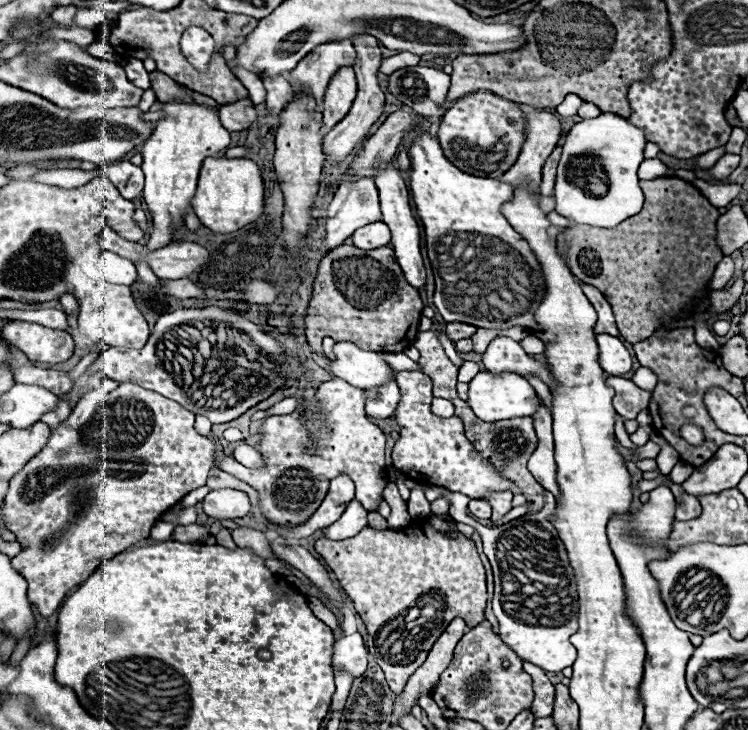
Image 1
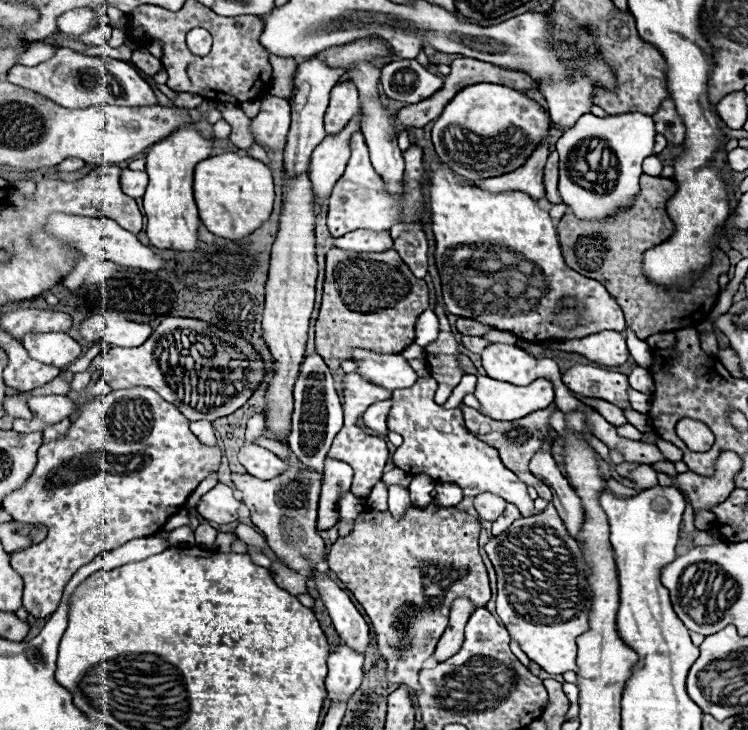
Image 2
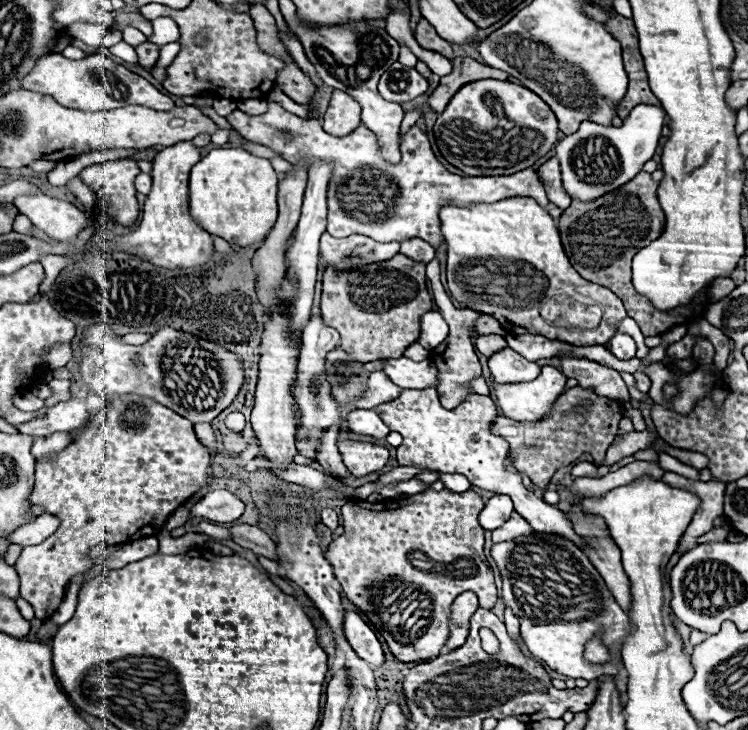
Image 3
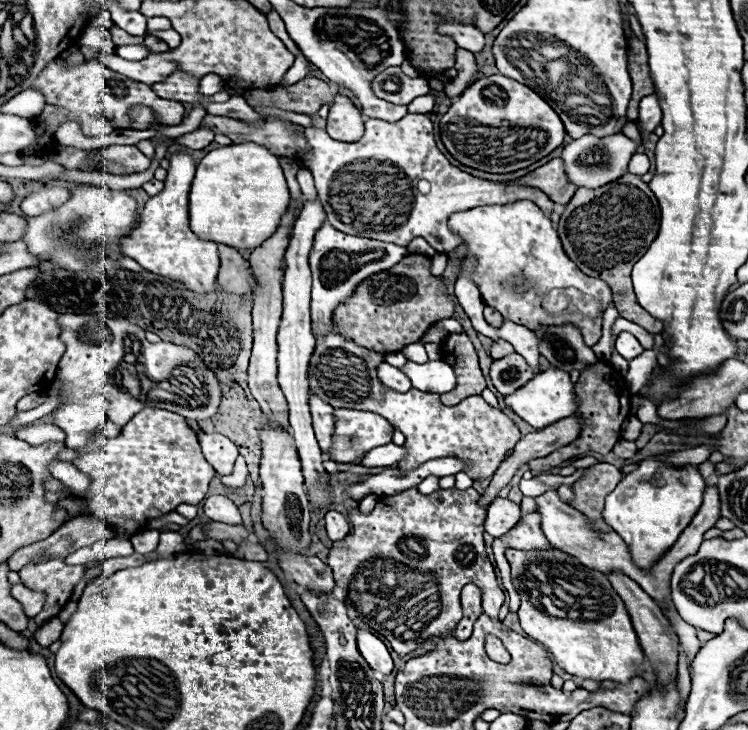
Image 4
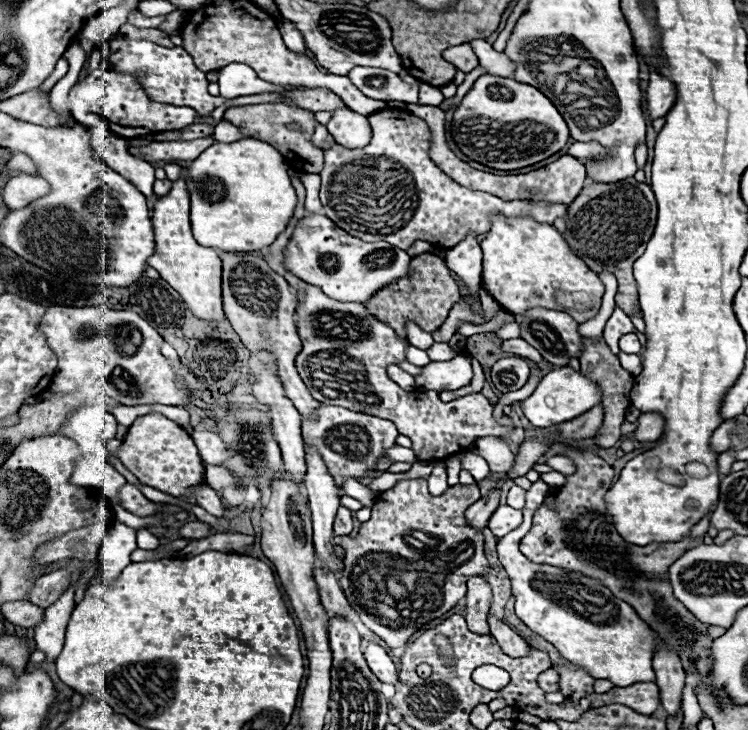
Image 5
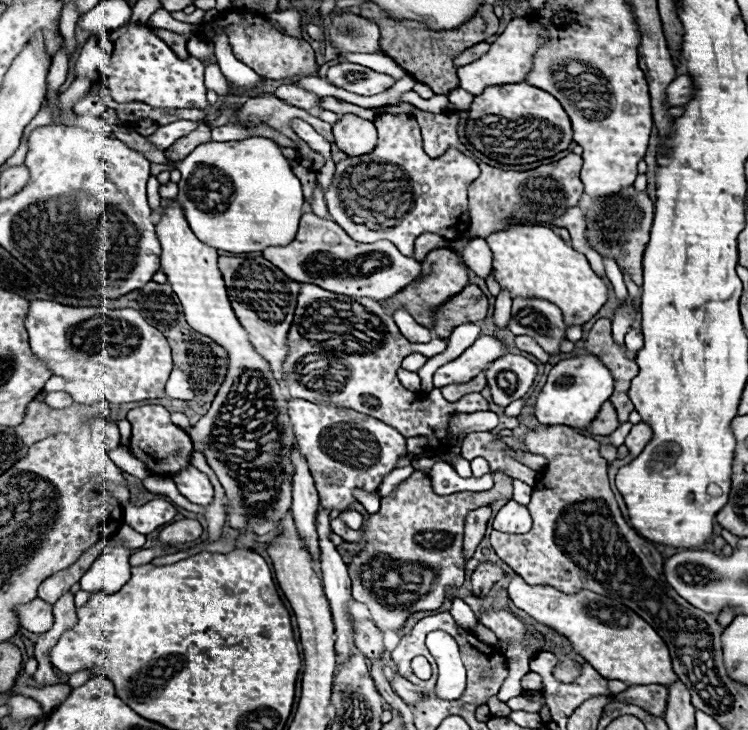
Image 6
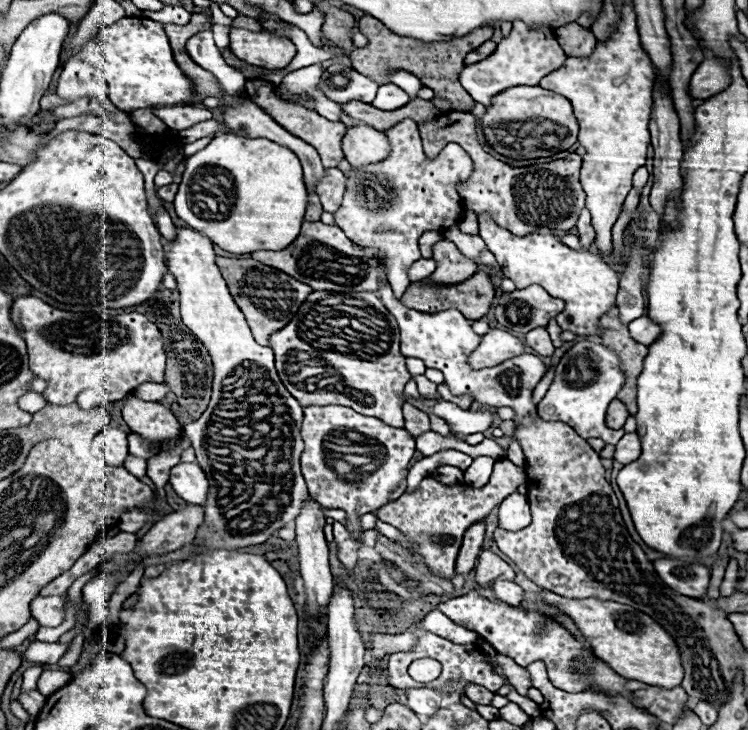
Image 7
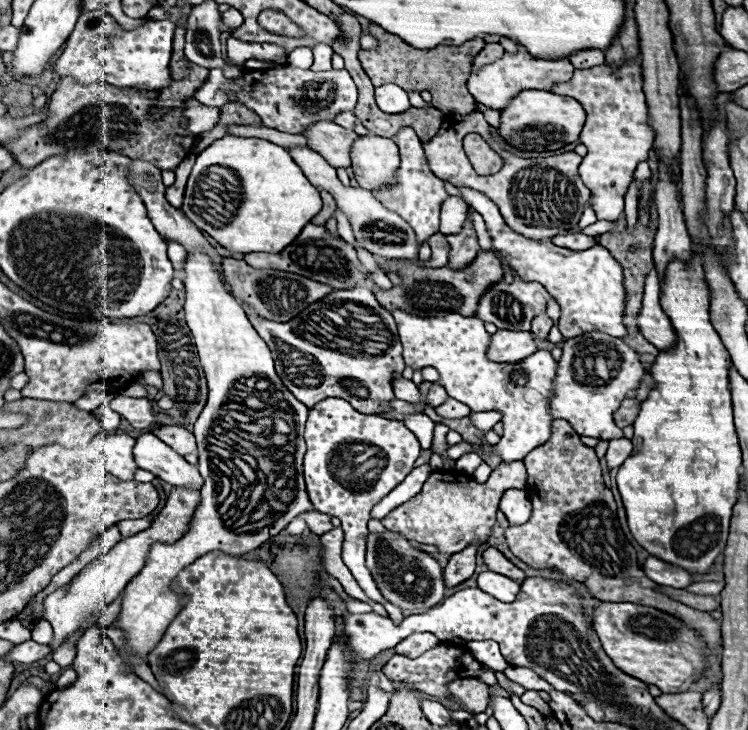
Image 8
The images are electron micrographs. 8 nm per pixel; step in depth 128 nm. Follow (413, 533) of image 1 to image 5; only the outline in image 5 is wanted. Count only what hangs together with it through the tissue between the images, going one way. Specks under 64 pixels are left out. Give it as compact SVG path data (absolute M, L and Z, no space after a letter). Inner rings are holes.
M424 478L398 482L394 488L380 494L380 500L372 506L372 518L360 524L356 538L334 538L334 542L346 552L342 558L344 568L340 570L342 588L348 588L356 560L360 560L360 556L368 556L368 552L392 552L392 556L404 556L404 560L444 560L444 568L448 568L448 576L444 576L444 608L440 608L440 616L444 616L458 604L460 596L466 594L466 582L470 576L486 576L490 564L484 556L484 536L464 518L468 506L480 498L478 486L456 484L442 496L428 494L426 486ZM416 530L426 534L426 538L414 538L412 532ZM492 614L488 616L488 624L490 624L490 632L492 636L498 640L500 648L512 656L512 658L520 658L528 654L528 644L524 642L524 638L520 638L508 624L504 624L502 620L494 618Z

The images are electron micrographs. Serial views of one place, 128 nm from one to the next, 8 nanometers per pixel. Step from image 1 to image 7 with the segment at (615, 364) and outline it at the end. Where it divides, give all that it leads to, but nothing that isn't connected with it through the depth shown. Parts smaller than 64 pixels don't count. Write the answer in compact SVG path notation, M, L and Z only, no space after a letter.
M646 314L640 316L638 320L632 320L632 322L628 324L628 330L630 330L630 336L632 336L638 344L644 344L644 346L652 344L652 342L658 338L658 334L660 334L660 328L658 328L656 324L652 324L652 320L650 320Z

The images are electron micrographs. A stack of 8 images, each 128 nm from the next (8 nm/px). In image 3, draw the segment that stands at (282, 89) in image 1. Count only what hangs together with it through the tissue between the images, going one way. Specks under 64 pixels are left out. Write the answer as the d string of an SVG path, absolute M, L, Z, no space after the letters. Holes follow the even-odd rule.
M268 100L268 110L260 116L248 116L234 110L226 116L234 130L238 130L246 140L262 144L278 152L288 162L306 162L308 156L322 156L334 164L332 182L328 188L328 228L326 232L344 238L350 234L364 234L378 242L400 242L404 238L422 238L434 248L438 248L444 238L440 232L438 212L444 204L456 202L498 202L512 196L530 196L540 206L548 204L544 186L536 176L536 168L526 168L510 176L456 176L450 174L434 156L428 136L412 126L404 136L400 136L400 164L388 164L378 156L376 136L358 126L348 136L330 136L322 130L318 120L302 120L292 112L284 110L278 102ZM284 132L288 136L284 136ZM368 186L368 190L366 190ZM366 206L368 210L362 210ZM380 208L380 212L376 212ZM362 218L368 218L366 222Z

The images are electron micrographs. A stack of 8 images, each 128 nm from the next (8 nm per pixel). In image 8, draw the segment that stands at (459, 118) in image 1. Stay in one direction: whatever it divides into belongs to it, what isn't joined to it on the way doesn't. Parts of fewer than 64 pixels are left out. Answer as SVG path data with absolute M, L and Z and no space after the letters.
M528 90L520 92L520 96L514 96L508 108L500 110L500 128L496 128L496 134L516 150L558 150L578 140L584 120L586 112L574 98L560 96L548 90Z

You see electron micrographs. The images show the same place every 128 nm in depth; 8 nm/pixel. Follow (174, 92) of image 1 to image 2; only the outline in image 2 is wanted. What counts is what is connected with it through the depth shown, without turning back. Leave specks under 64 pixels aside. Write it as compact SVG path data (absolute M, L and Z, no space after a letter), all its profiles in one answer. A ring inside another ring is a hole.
M145 48L134 50L130 62L142 72L146 72L148 76L156 76L158 72L162 72L160 60L154 58ZM182 92L182 94L178 94L176 98L172 98L172 102L174 102L178 108L196 108L196 106L200 106L200 104L204 102L204 98L202 98L202 96L196 96L196 94L186 94L186 92Z

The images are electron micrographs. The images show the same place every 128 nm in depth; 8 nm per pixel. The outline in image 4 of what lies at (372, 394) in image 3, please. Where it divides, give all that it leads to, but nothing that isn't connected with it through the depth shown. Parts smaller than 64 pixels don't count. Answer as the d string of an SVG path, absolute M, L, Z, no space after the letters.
M380 364L378 366L378 380L388 388L388 390L394 390L394 392L408 392L412 388L410 380L394 366L390 364Z

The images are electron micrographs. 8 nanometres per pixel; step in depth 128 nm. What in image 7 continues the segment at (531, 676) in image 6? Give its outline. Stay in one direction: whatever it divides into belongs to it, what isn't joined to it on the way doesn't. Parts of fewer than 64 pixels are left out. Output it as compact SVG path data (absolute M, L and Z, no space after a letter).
M496 654L496 660L498 660L498 664L504 668L504 674L506 674L506 678L510 680L510 684L516 688L516 692L522 694L522 696L526 696L528 688L532 686L530 674L528 674L522 666L516 666L516 664L512 662L512 658L508 658L508 656L504 656L504 654Z

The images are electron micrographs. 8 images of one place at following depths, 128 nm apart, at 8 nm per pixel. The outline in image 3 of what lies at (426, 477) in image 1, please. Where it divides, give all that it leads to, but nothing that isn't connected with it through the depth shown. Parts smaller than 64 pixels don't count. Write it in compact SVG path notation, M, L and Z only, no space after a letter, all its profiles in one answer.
M435 387L424 390L404 389L396 400L376 406L376 412L392 432L400 432L404 436L404 442L398 448L400 466L418 466L440 474L464 474L472 486L490 492L504 492L512 498L516 512L524 516L524 520L528 520L528 524L536 532L556 532L582 548L582 540L574 532L572 522L564 516L564 512L560 512L556 506L546 504L542 498L526 490L520 474L506 470L508 442L490 432L490 424L496 418L496 406L490 396L470 394L454 410L446 410L440 406Z

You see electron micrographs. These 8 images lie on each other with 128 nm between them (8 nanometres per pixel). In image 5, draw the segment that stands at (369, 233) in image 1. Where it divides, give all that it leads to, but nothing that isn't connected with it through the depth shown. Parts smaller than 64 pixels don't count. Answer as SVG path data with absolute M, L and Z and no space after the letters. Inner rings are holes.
M320 214L306 216L296 226L286 252L286 268L292 274L296 274L308 284L318 286L328 298L340 302L366 302L376 290L384 288L396 278L406 276L408 264L410 256L404 250L396 246L392 248L392 244L388 242L364 242L354 236L348 236L344 230L332 224L332 220ZM376 258L386 258L388 262L384 266L370 268L370 262L374 262Z

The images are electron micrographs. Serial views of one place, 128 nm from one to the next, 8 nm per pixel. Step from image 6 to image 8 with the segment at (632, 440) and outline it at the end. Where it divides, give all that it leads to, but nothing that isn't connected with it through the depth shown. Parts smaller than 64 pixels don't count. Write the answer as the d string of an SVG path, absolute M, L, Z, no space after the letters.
M628 438L612 440L608 446L608 452L606 452L608 468L618 468L630 454L632 454L632 442Z

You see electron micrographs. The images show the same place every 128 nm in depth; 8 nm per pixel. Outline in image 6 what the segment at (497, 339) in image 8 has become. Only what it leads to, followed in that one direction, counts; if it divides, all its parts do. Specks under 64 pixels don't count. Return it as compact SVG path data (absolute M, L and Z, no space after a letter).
M482 336L470 348L462 352L456 360L440 366L434 374L434 386L444 388L448 384L466 384L470 382L480 370L484 370L492 360L506 354L506 348L500 340Z

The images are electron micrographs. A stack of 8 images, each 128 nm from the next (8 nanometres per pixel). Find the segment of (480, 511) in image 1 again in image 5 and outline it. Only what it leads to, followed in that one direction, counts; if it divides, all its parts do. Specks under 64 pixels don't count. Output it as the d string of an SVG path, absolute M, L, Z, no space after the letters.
M498 506L488 520L488 528L492 530L492 534L496 538L502 538L510 530L518 528L520 522L522 522L522 512L520 510L510 508L510 506Z

